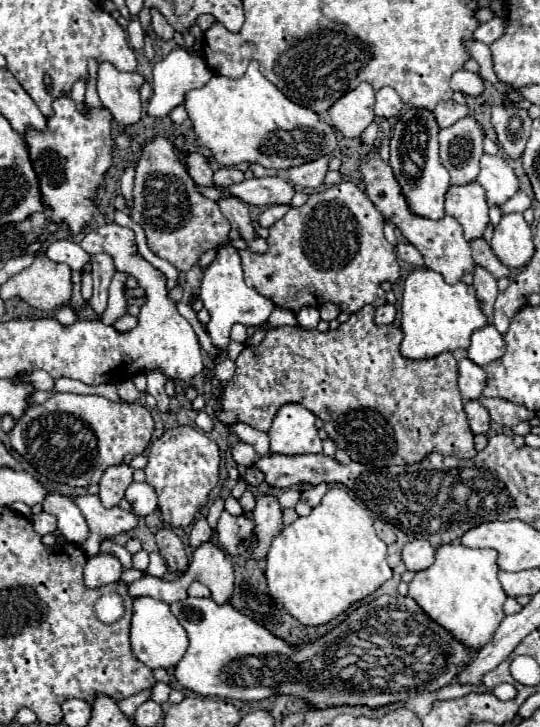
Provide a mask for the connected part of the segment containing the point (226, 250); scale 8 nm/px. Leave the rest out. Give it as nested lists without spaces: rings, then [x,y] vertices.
[[[222,244],[218,248],[218,256],[216,260],[206,268],[204,278],[202,278],[202,286],[200,286],[200,300],[204,302],[204,308],[210,314],[210,322],[206,324],[206,332],[214,344],[214,348],[218,348],[218,356],[214,358],[214,364],[220,364],[222,360],[228,358],[228,344],[230,344],[230,328],[240,322],[246,326],[259,326],[268,320],[270,312],[274,310],[274,304],[260,296],[256,290],[248,288],[244,284],[242,278],[242,264],[240,264],[240,256],[236,254],[236,248]]]

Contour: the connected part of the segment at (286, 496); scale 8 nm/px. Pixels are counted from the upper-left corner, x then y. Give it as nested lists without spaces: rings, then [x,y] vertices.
[[[296,488],[284,490],[284,494],[278,498],[278,502],[280,502],[282,508],[294,508],[298,500],[300,500],[300,490],[296,490]]]

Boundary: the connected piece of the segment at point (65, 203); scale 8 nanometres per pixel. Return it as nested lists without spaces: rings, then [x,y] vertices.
[[[70,96],[54,100],[54,116],[48,118],[46,132],[30,130],[26,144],[34,170],[40,178],[40,190],[44,204],[52,210],[50,220],[66,222],[74,234],[94,216],[96,190],[104,178],[104,172],[112,166],[112,136],[108,110],[90,110],[88,116],[80,114]]]

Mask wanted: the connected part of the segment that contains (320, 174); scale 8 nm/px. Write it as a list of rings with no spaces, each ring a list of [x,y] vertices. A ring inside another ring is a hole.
[[[324,156],[314,162],[290,168],[288,178],[302,188],[318,188],[318,186],[322,186],[326,172],[328,172],[328,158]]]

